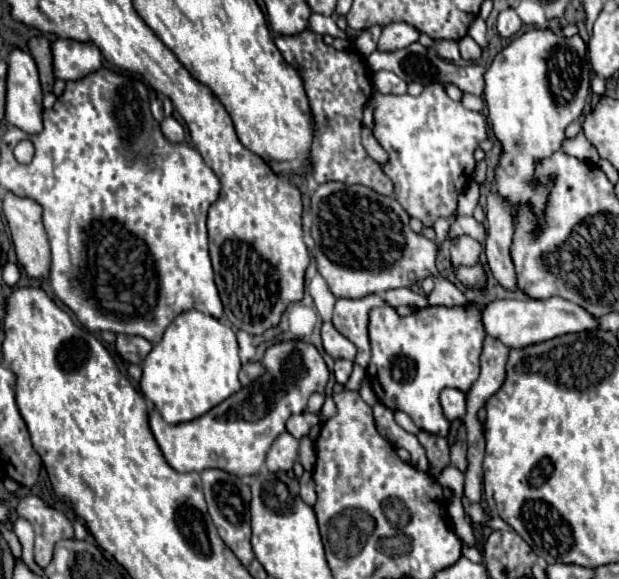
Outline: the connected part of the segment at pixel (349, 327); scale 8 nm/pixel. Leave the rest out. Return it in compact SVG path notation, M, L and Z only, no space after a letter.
M367 295L361 299L337 299L333 309L335 329L355 343L357 347L355 363L363 369L367 367L371 357L367 323L369 323L369 313L373 307L375 307L375 295Z

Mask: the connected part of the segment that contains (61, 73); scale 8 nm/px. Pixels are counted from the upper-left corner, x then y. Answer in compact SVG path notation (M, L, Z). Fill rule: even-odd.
M57 37L51 49L57 79L75 81L101 67L101 51L93 43L81 43Z

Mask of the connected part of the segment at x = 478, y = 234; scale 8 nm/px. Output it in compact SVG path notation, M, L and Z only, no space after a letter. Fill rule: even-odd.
M457 217L449 229L449 237L459 237L459 235L471 235L479 243L483 243L487 233L485 233L483 223L475 221L475 217Z

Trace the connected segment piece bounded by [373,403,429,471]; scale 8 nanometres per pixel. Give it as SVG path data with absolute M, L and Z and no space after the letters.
M377 403L373 407L373 415L375 415L375 425L377 425L377 431L389 441L393 443L395 447L405 447L411 457L413 457L413 465L421 471L427 471L429 469L429 461L427 461L427 455L425 455L425 449L417 443L417 437L407 433L405 429L401 429L395 419L393 419L393 411L387 409L385 405Z

